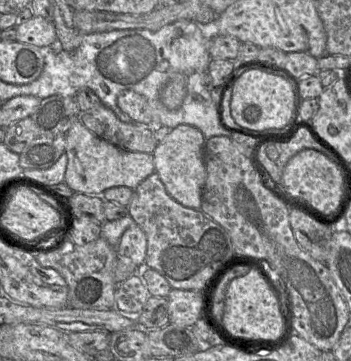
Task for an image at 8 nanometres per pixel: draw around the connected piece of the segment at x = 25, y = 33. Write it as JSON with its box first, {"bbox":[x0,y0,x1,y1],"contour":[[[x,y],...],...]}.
{"bbox":[16,16,57,49],"contour":[[[40,16],[16,26],[17,41],[34,45],[41,49],[57,47],[57,33],[53,21],[48,21]]]}

